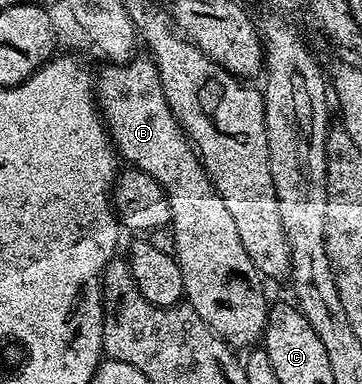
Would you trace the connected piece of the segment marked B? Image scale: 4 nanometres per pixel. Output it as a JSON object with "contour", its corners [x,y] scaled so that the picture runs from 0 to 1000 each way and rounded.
{"contour":[[[367,151],[351,164],[301,164],[260,208],[260,247],[271,289],[320,388],[345,430],[401,448],[448,484],[470,526],[483,669],[503,703],[503,734],[517,799],[533,802],[644,909],[693,909],[729,880],[746,781],[729,773],[729,750],[707,734],[660,734],[608,714],[710,711],[669,620],[646,589],[646,565],[624,547],[624,526],[586,482],[575,445],[530,383],[497,320],[481,307],[448,234],[431,159],[417,151]]]}

